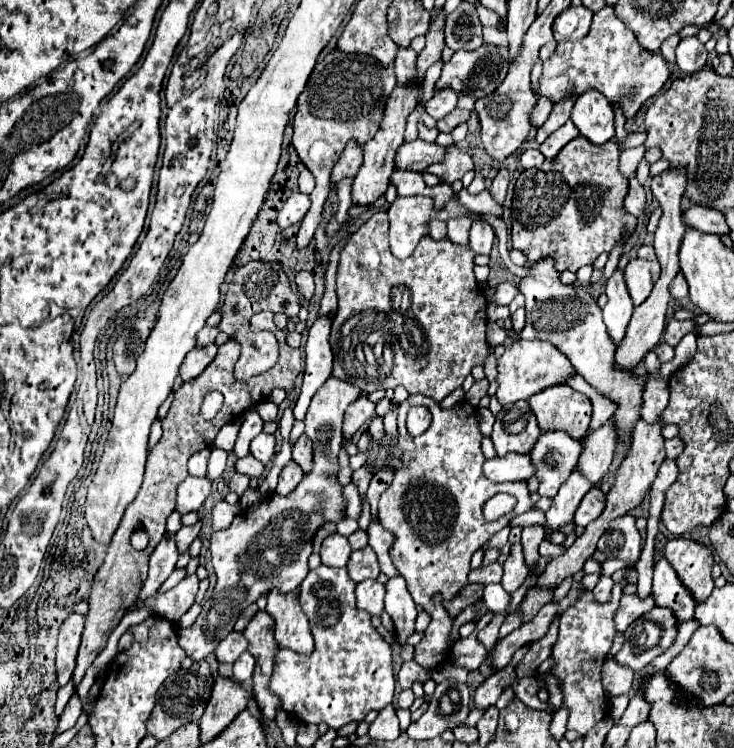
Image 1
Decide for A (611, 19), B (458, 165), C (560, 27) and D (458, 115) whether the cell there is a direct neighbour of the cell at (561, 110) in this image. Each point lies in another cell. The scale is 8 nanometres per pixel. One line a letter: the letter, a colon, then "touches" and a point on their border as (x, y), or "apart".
A: touches (564, 99)
B: apart
C: apart
D: apart

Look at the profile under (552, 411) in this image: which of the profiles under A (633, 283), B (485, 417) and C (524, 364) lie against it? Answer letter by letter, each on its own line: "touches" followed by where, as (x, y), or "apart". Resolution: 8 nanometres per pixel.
A: apart
B: apart
C: touches (547, 388)

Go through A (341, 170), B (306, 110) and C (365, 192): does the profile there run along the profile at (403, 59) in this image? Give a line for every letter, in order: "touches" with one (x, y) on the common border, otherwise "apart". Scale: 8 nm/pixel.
A: apart
B: touches (394, 75)
C: touches (405, 85)

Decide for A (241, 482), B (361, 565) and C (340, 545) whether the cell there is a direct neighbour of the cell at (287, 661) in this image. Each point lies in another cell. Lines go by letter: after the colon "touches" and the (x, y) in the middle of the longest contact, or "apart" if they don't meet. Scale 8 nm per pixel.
A: apart
B: touches (350, 576)
C: touches (333, 566)

